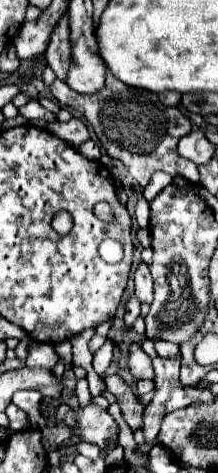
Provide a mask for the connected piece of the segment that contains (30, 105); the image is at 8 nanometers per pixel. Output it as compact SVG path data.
M30 100L25 106L19 108L19 113L29 121L44 119L48 123L56 121L56 115L45 110L37 100Z

